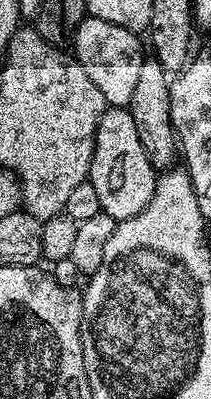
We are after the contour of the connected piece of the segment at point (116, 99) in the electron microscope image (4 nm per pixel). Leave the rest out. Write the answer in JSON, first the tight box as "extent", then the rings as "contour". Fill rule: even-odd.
{"extent":[72,16,147,108],"contour":[[[87,16],[74,31],[72,55],[80,62],[80,66],[84,66],[84,74],[92,78],[100,94],[104,94],[109,107],[129,108],[136,82],[140,82],[140,66],[144,66],[147,59],[142,53],[142,44],[144,48],[144,40],[139,33],[124,26],[115,26],[112,22],[104,22],[104,18],[95,16]]]}

